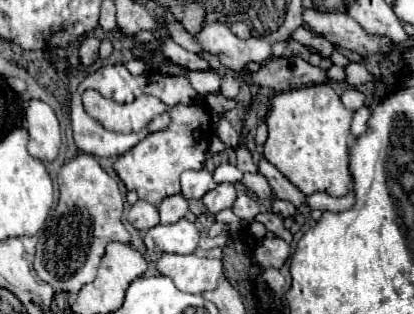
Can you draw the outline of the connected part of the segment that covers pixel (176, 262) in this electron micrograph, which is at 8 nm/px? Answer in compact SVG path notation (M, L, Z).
M163 253L157 259L157 269L161 275L173 279L177 289L187 293L211 291L223 277L223 265L219 259L197 255Z

